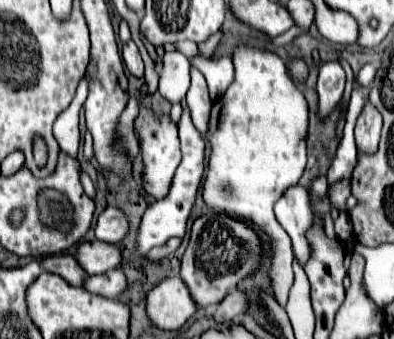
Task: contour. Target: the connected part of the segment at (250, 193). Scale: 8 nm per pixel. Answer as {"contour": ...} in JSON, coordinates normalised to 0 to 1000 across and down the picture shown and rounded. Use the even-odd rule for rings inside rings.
{"contour":[[[607,133],[596,145],[596,165],[589,171],[596,189],[596,242],[576,260],[576,271],[541,304],[530,383],[525,383],[525,413],[536,425],[536,454],[530,454],[530,484],[525,507],[510,543],[510,572],[515,596],[541,614],[546,625],[571,625],[576,637],[591,637],[602,649],[632,655],[652,673],[662,673],[678,690],[678,720],[688,737],[688,755],[678,761],[683,773],[673,779],[683,826],[688,826],[688,861],[698,885],[723,903],[728,891],[728,861],[744,838],[744,737],[734,714],[734,690],[708,667],[693,631],[693,602],[713,584],[713,572],[759,537],[774,478],[779,478],[779,295],[764,277],[764,265],[744,248],[739,224],[728,218],[728,201],[718,177],[673,147],[632,142],[627,133]]]}

